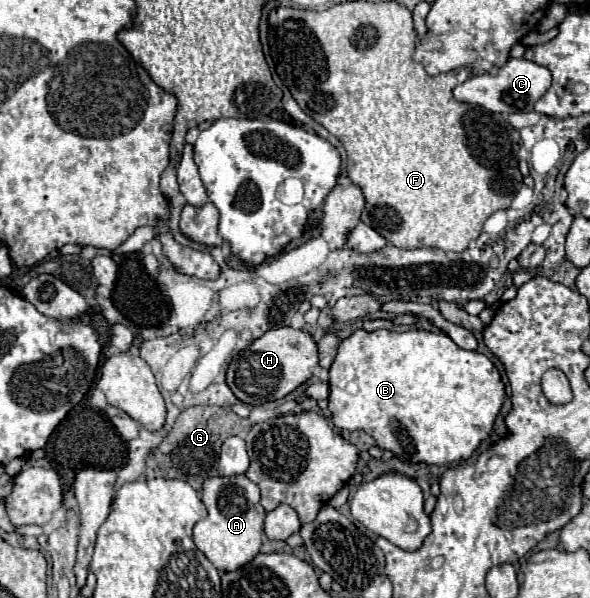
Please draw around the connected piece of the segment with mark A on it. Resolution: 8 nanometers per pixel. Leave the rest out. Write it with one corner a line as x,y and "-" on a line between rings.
244,474
232,478
208,478
202,486
202,502
208,516
194,526
194,544
198,550
204,552
220,572
234,572
254,560
262,548
262,524
266,516
266,510
260,504
258,486

